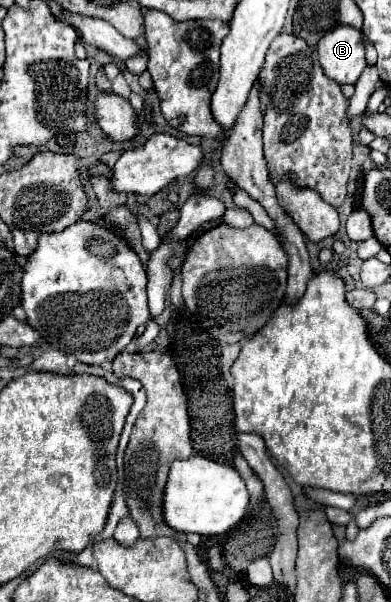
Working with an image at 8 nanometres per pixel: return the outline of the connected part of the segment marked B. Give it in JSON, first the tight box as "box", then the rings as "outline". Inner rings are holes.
{"box":[317,26,367,84],"outline":[[[353,26],[329,30],[319,40],[317,52],[325,76],[339,84],[355,84],[367,66],[361,30]]]}

